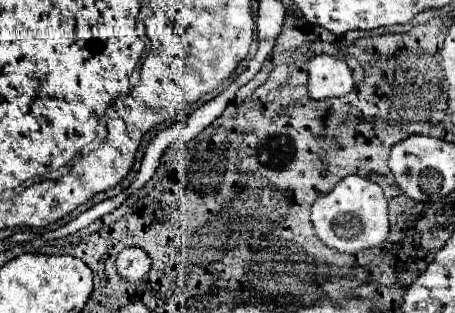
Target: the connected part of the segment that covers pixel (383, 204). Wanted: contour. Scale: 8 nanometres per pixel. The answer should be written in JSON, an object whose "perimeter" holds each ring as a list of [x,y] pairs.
{"perimeter":[[[345,176],[329,194],[315,200],[311,206],[311,222],[317,236],[331,248],[355,254],[379,246],[389,234],[387,200],[379,184],[363,176]]]}

